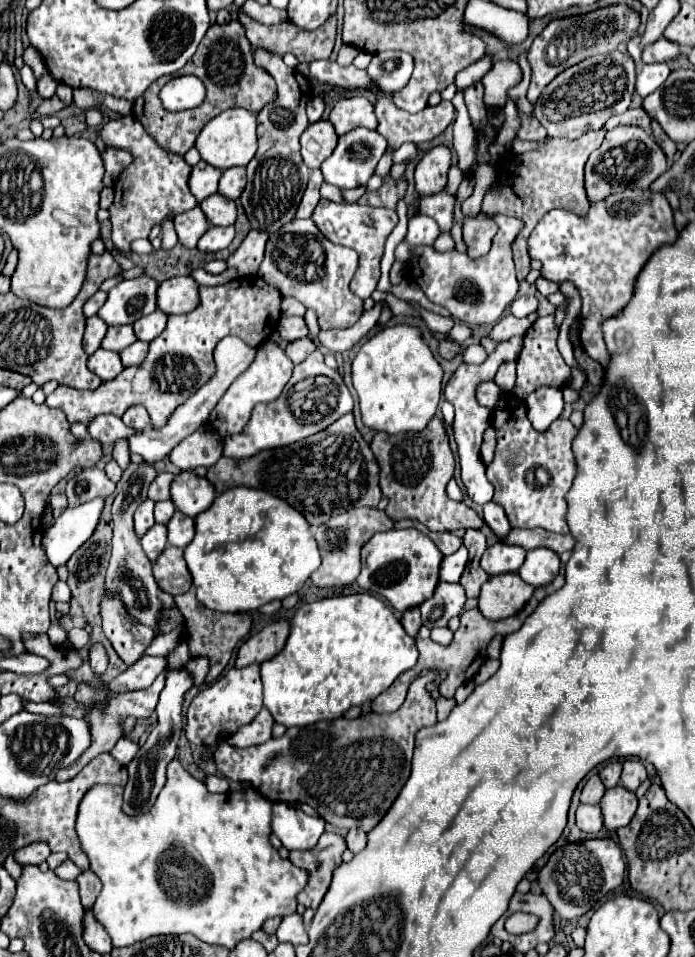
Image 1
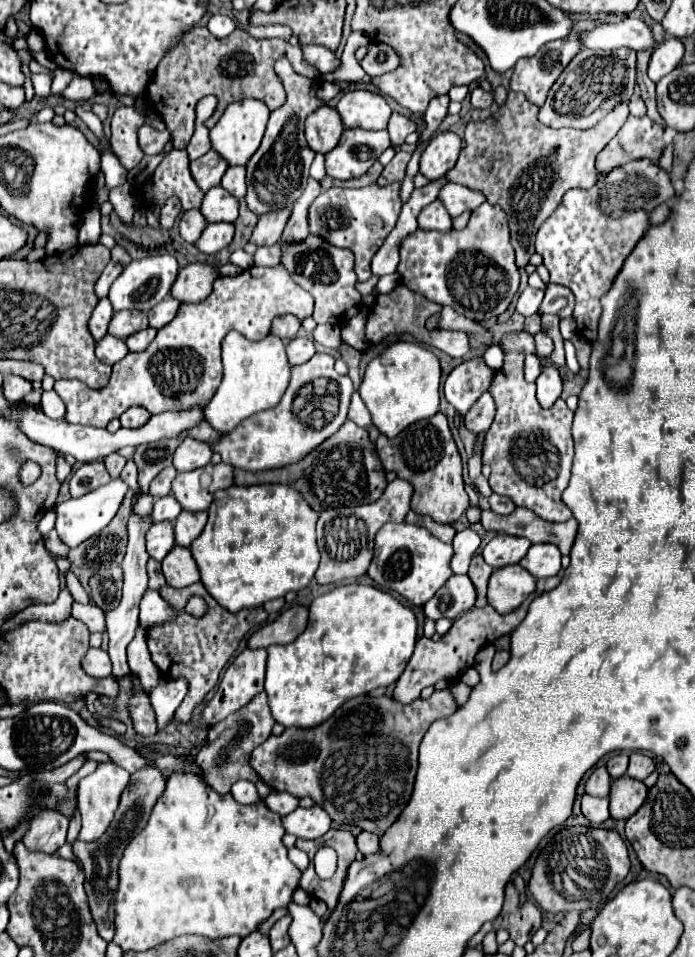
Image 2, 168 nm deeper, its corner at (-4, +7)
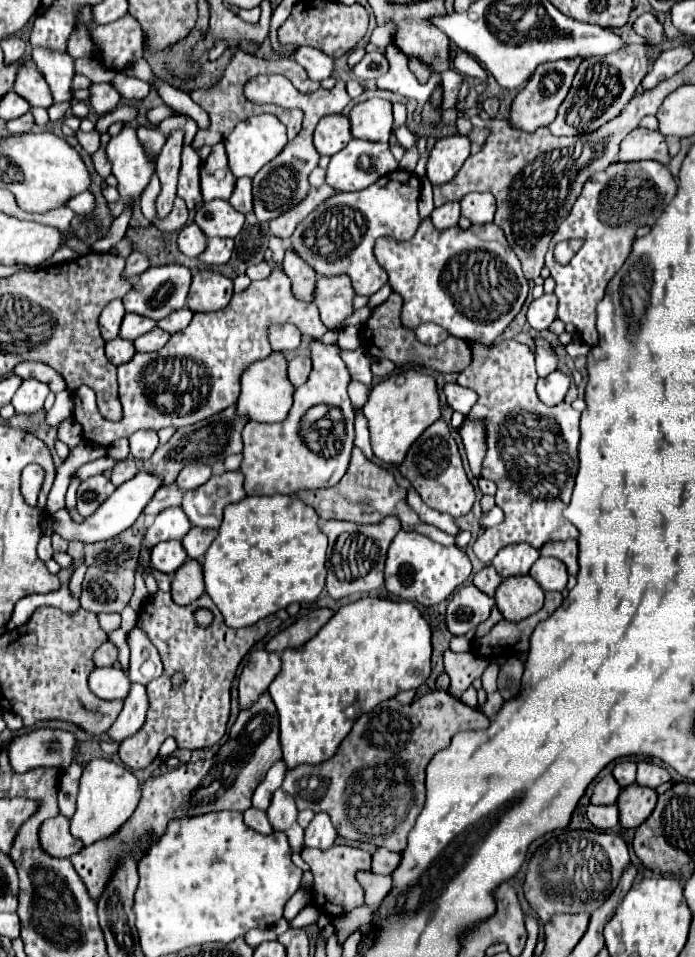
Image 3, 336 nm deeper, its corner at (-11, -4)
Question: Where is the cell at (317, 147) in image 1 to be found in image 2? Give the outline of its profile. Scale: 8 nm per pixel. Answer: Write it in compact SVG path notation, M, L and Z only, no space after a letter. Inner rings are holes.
M321 105L305 119L305 137L315 153L329 153L339 143L343 129L339 113L329 105Z

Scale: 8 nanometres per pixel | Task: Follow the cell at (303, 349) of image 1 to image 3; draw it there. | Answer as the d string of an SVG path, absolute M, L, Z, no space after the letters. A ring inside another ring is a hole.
M296 356L288 362L288 378L294 384L294 388L302 386L308 380L312 368L312 360L308 356Z

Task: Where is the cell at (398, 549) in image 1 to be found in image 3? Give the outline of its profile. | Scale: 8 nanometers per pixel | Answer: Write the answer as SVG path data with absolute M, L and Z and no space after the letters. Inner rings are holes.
M400 530L390 544L386 558L386 590L410 602L434 606L444 602L470 576L472 566L464 550L456 546L442 546L418 532Z

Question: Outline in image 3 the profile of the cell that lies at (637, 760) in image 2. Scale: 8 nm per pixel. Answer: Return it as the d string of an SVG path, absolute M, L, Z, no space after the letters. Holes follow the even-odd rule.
M638 762L638 776L636 776L636 782L642 784L642 786L648 786L648 788L656 788L660 786L662 782L668 782L670 780L670 774L664 766L658 766L654 762Z

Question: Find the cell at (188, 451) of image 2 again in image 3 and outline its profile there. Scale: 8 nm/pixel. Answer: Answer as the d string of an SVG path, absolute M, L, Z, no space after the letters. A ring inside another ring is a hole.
M190 464L178 474L176 484L178 484L180 490L188 492L188 490L194 490L194 488L202 486L210 476L212 476L210 466L206 466L206 464Z

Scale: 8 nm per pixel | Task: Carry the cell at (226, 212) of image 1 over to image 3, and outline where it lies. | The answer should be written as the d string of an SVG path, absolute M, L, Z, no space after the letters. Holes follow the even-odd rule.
M210 200L196 208L194 222L208 238L234 238L244 226L244 214L234 212L228 200Z

